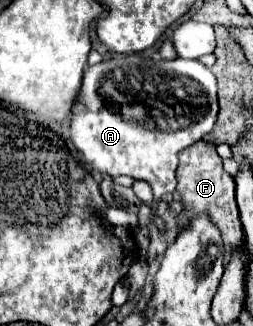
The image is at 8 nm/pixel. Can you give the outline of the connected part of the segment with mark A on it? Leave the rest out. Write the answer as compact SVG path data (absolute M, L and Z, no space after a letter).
M141 53L115 55L85 69L81 89L71 107L71 141L81 153L83 165L87 169L107 173L111 177L129 175L133 179L147 181L153 189L151 206L155 210L165 193L175 191L175 169L179 151L197 143L205 133L213 129L215 121L217 79L203 63L187 59L155 61L143 57Z

